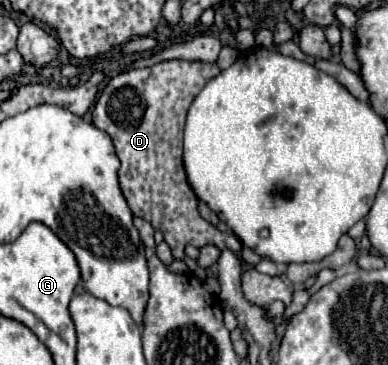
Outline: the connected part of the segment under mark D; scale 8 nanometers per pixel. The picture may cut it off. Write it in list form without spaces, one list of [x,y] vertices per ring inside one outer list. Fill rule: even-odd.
[[[168,60],[148,68],[130,68],[114,76],[96,100],[92,122],[96,128],[110,134],[116,156],[120,158],[120,188],[134,216],[148,220],[154,230],[164,234],[176,260],[184,260],[184,246],[196,236],[196,246],[224,246],[224,234],[202,220],[196,206],[198,198],[186,178],[168,174],[186,174],[182,164],[182,132],[188,108],[206,86],[208,80],[220,74],[216,64]]]

